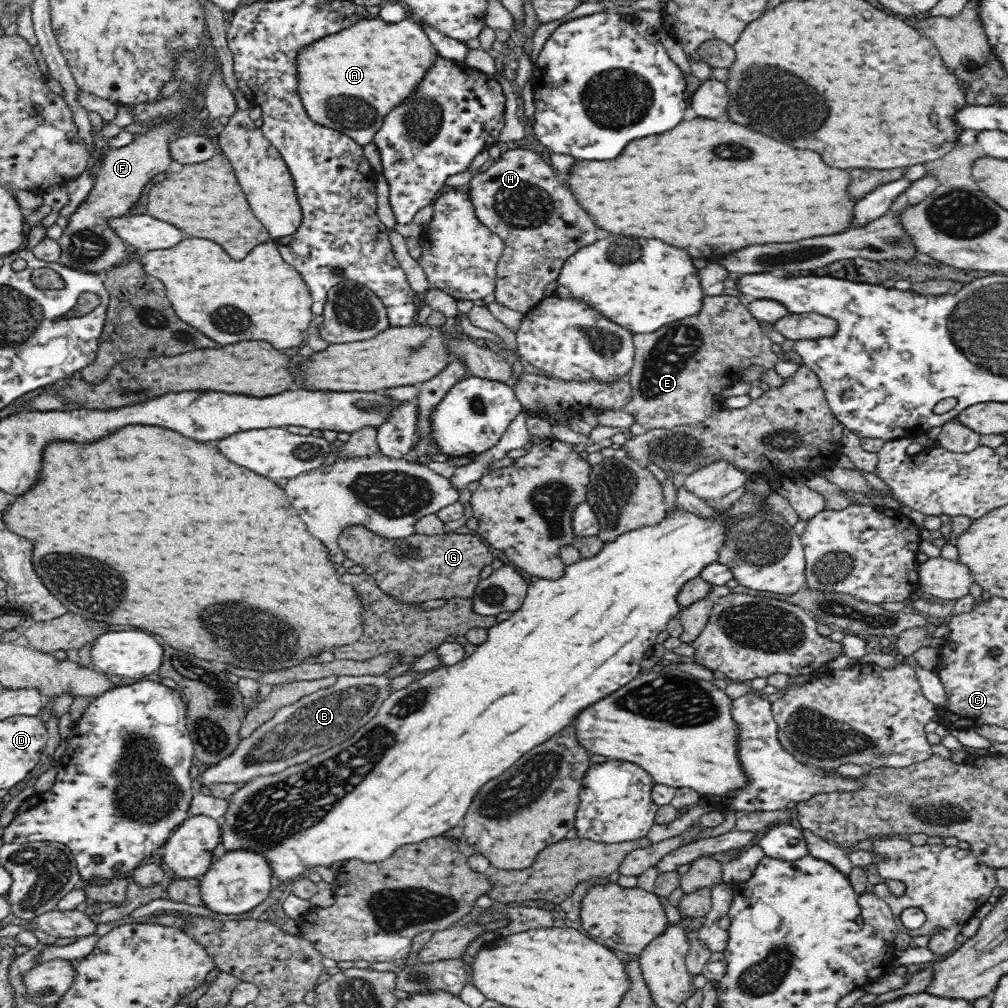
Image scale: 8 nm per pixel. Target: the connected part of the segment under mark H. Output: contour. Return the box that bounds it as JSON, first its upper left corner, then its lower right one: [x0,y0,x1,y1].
[466,146,598,315]

